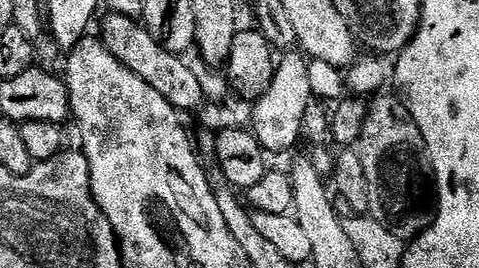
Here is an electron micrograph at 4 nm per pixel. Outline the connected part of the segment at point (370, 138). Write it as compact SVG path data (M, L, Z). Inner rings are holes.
M389 93L378 94L372 100L374 103L368 104L369 116L359 140L359 152L370 186L370 212L372 218L384 220L390 231L412 237L433 224L435 187L428 174L421 175L420 155L425 151L425 138L421 136L419 125L396 94L385 94Z

